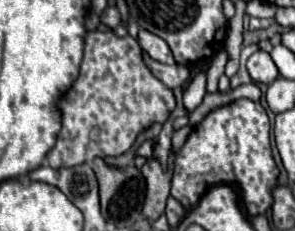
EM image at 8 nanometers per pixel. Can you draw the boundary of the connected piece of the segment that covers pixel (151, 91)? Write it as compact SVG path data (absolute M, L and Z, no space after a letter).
M91 31L85 37L81 73L61 101L63 127L55 147L47 153L47 163L53 169L61 169L89 163L95 157L119 157L129 151L143 129L151 123L167 121L173 109L173 91L147 69L133 37L117 37L113 31Z

